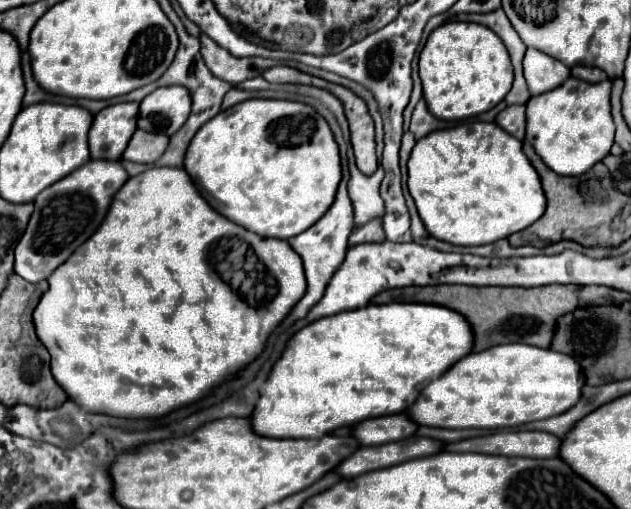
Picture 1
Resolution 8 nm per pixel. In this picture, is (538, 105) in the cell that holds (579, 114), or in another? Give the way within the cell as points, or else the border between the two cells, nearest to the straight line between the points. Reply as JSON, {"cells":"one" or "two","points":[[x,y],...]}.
{"cells":"one","points":[[577,121],[552,120]]}

